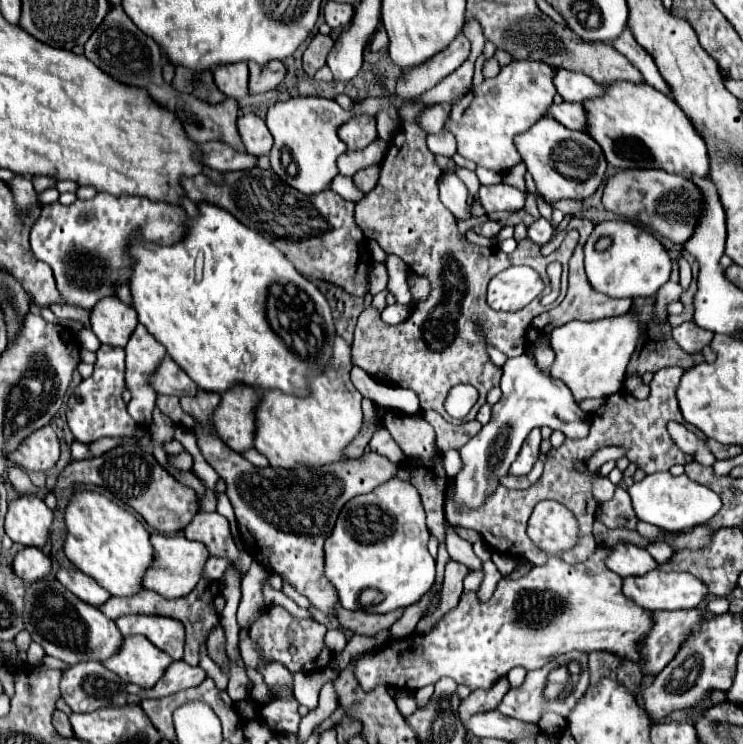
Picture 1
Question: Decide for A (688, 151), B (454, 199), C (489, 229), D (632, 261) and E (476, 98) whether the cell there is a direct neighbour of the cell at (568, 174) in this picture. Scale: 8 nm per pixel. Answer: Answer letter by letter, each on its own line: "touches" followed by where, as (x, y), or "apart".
A: touches (601, 148)
B: apart
C: apart
D: apart
E: touches (521, 133)

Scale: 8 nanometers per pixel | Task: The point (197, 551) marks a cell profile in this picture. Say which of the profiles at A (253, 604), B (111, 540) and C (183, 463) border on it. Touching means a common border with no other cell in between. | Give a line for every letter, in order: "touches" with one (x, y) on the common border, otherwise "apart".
A: apart
B: touches (151, 562)
C: apart

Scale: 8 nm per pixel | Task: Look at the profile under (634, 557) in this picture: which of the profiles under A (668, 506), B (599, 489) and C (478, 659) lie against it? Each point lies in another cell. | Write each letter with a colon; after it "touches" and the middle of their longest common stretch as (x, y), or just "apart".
A: apart
B: apart
C: touches (609, 567)

